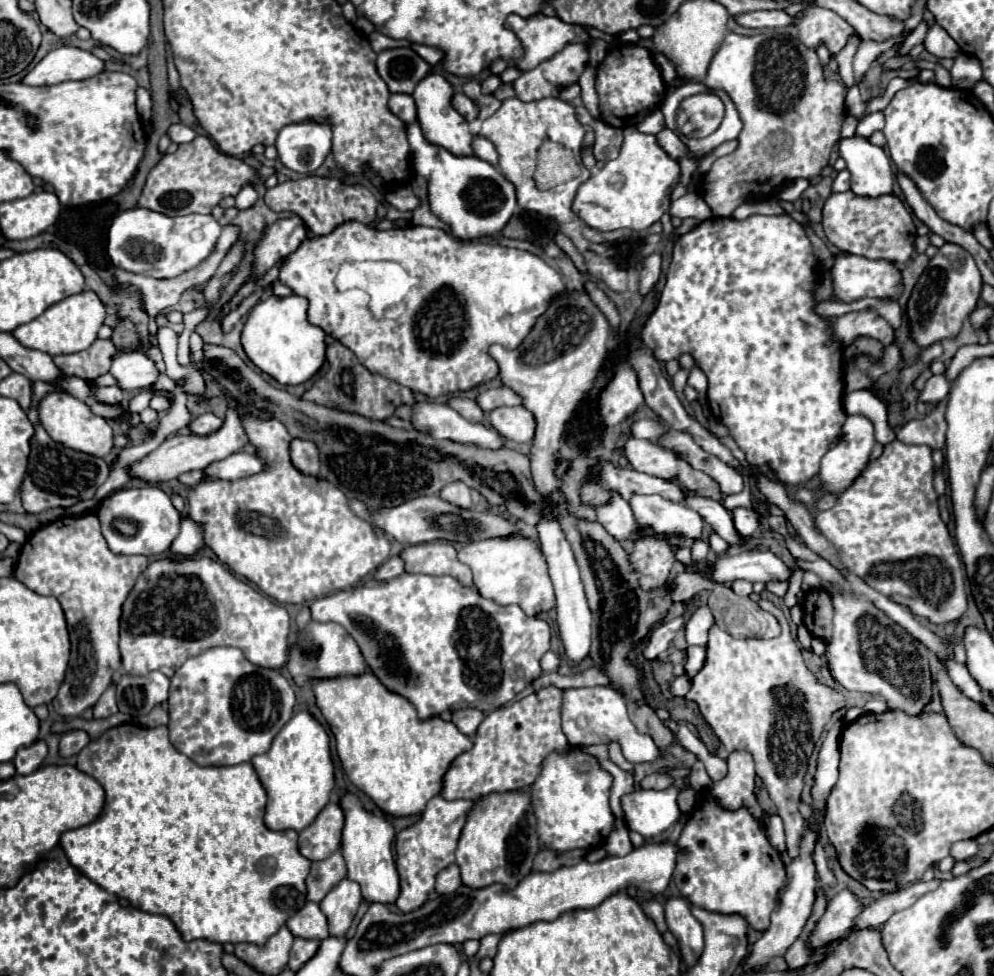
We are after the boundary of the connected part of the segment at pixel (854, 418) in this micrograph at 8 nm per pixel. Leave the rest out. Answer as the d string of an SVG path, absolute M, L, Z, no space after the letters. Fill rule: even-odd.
M849 415L845 421L845 427L843 427L841 443L837 443L833 449L829 449L821 459L821 471L819 471L821 489L825 493L837 495L837 493L843 493L847 487L851 487L853 481L859 477L859 473L865 469L873 445L875 445L875 437L873 437L871 421L861 415Z

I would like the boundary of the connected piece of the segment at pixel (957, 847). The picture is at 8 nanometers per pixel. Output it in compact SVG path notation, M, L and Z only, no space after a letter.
M969 839L969 841L957 841L951 847L951 855L957 861L969 861L969 859L973 859L977 855L977 843L973 839Z

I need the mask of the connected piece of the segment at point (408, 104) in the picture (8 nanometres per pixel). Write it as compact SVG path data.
M391 95L389 109L407 125L417 121L417 107L415 107L415 101L411 95Z

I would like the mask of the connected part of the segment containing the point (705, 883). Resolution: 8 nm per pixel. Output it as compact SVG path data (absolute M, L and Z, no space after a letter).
M709 791L699 793L699 803L691 813L691 819L687 821L681 837L679 847L683 853L677 859L677 867L673 873L673 881L679 887L679 893L695 907L707 909L711 913L725 913L725 915L741 915L747 923L751 923L751 929L755 931L767 931L769 927L769 915L775 907L777 891L785 885L785 865L777 853L777 849L767 841L761 821L753 819L747 809L727 811L717 805L717 801L709 795Z

